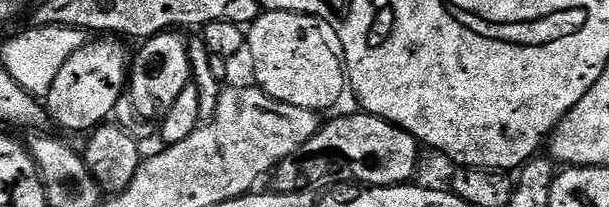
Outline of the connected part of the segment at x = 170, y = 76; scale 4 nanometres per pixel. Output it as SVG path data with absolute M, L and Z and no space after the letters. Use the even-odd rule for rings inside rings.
M167 32L165 34L155 34L153 38L145 39L138 50L138 55L133 55L132 65L129 67L128 74L128 98L134 104L134 111L137 112L139 119L161 120L168 116L168 108L176 104L176 96L184 92L184 88L191 85L190 76L190 57L188 56L187 39L182 39L178 32Z

